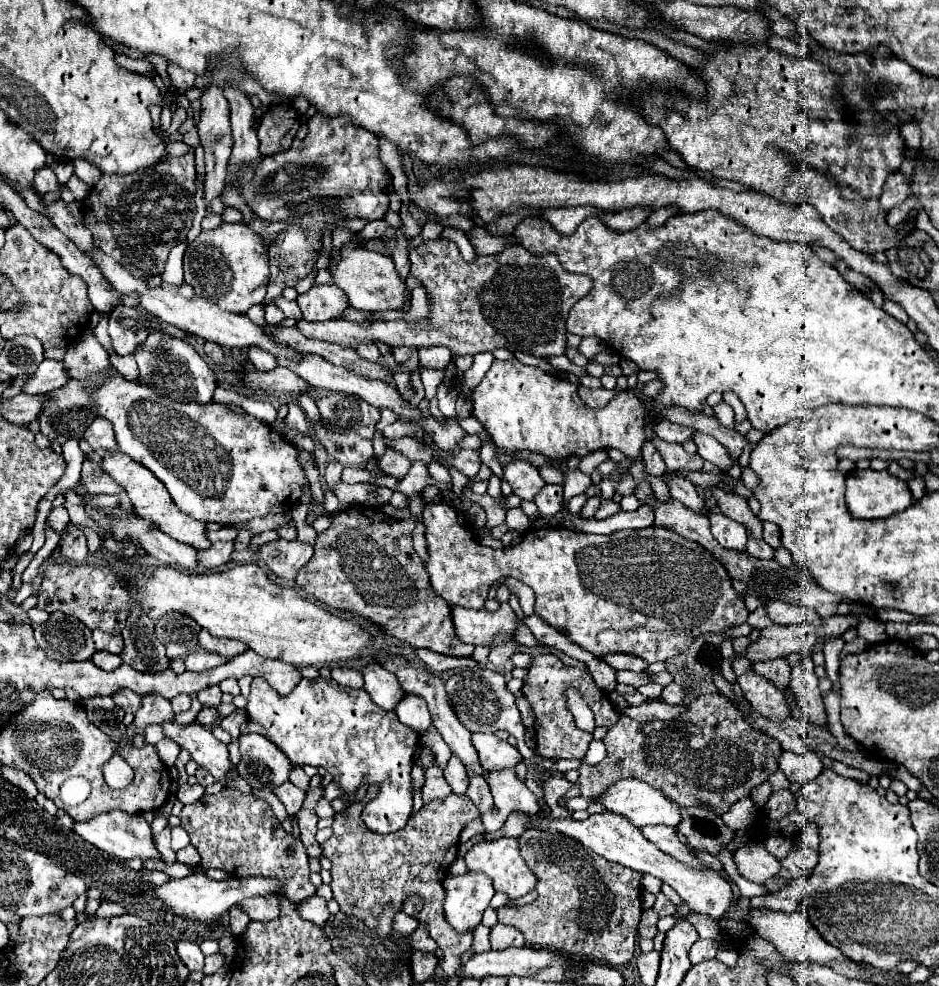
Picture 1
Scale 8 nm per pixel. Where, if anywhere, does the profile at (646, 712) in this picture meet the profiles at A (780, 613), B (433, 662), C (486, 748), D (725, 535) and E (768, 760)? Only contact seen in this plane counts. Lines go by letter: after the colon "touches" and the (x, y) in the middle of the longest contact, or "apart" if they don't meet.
A: apart
B: apart
C: apart
D: apart
E: touches (656, 719)

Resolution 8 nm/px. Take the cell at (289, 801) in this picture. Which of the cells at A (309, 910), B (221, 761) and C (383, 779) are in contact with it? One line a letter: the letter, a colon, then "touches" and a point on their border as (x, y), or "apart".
A: apart
B: apart
C: apart

